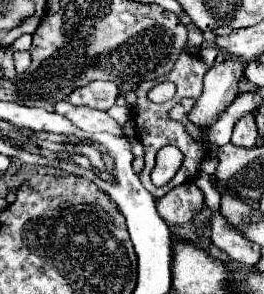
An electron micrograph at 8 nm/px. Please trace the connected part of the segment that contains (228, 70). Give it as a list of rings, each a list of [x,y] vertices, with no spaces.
[[[228,60],[210,68],[204,76],[204,92],[188,112],[188,120],[202,130],[208,130],[224,110],[240,94],[240,78],[244,76],[244,62]]]

